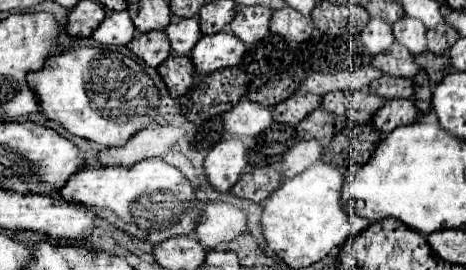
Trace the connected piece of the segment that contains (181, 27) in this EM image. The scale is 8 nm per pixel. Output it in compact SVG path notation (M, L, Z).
M191 17L191 19L179 19L177 23L169 23L165 29L169 41L171 41L171 49L177 55L189 55L191 49L195 47L195 43L201 39L201 27L199 27L199 19Z

